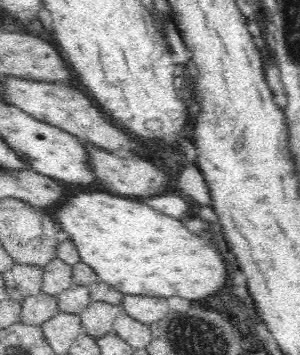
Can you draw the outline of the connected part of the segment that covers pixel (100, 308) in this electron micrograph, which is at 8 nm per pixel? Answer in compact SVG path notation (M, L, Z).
M91 301L79 316L85 333L93 338L99 338L113 333L113 323L121 311L120 305Z

